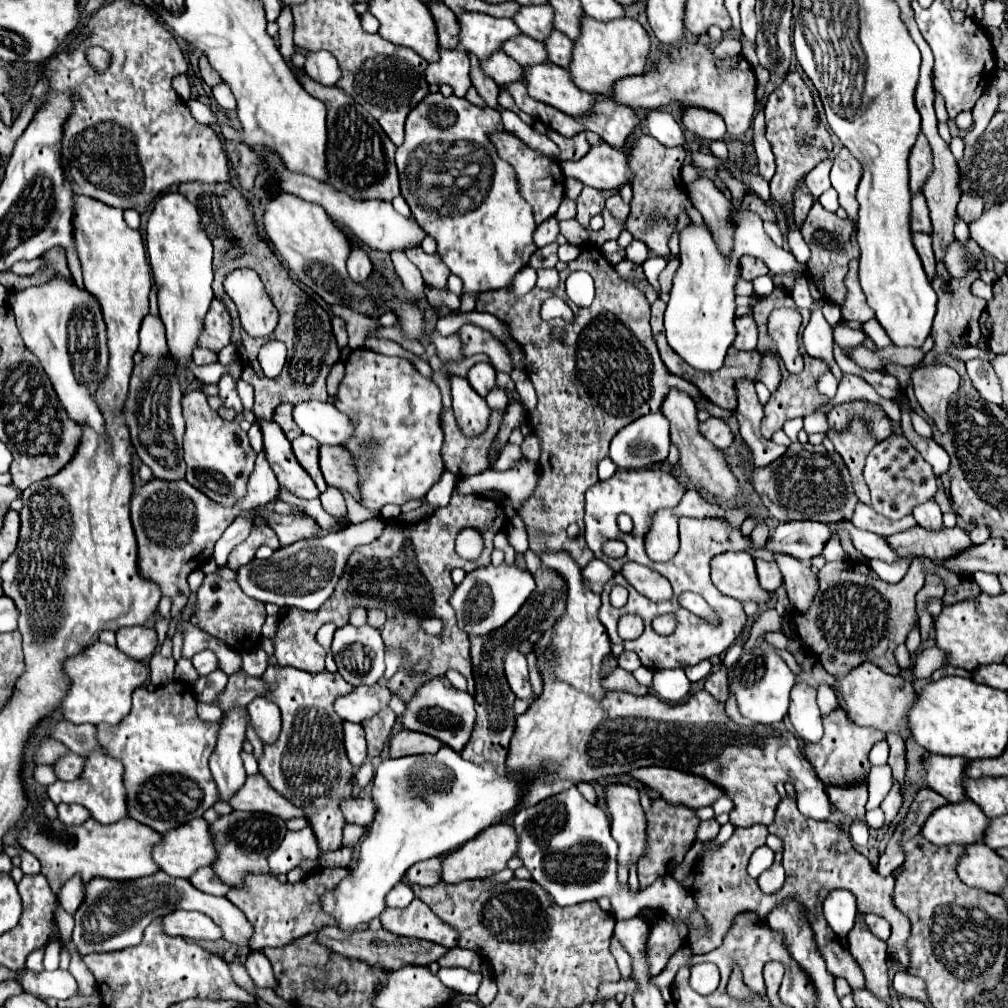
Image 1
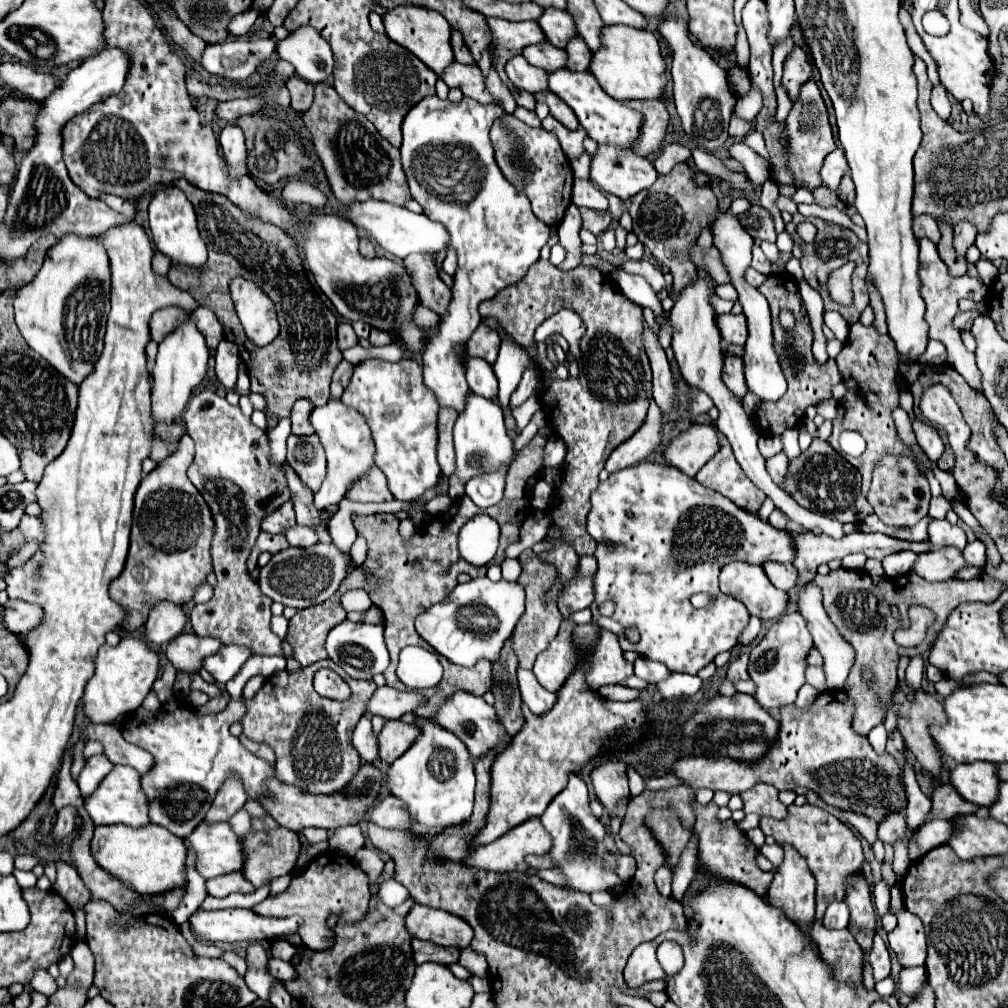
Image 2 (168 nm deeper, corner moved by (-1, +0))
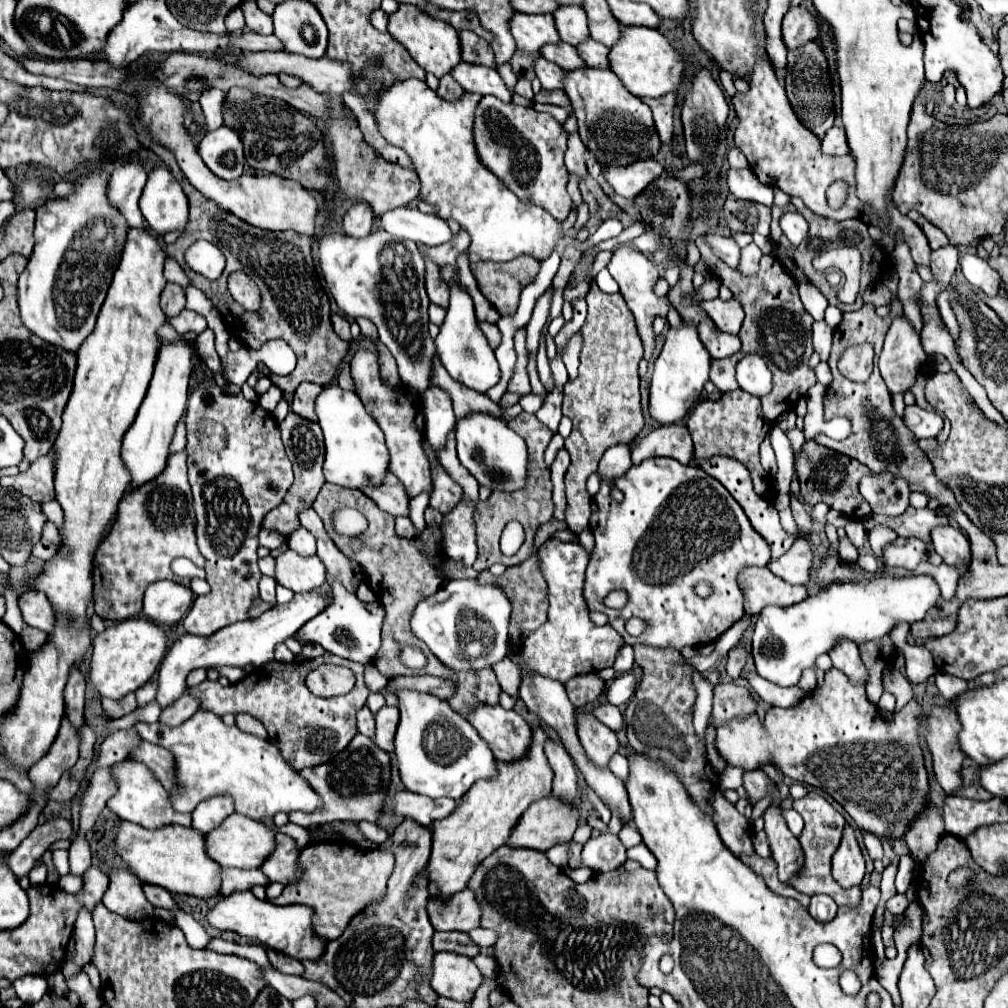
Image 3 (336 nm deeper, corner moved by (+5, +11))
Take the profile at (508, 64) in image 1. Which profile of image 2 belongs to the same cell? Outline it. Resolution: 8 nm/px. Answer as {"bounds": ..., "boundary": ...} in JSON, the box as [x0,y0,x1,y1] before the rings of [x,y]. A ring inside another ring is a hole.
{"bounds":[505,54,547,94],"boundary":[[[521,54],[515,56],[515,58],[511,58],[505,64],[505,72],[507,72],[509,80],[519,90],[525,90],[525,92],[531,92],[531,94],[547,90],[547,72],[541,70],[541,68],[531,66]]]}

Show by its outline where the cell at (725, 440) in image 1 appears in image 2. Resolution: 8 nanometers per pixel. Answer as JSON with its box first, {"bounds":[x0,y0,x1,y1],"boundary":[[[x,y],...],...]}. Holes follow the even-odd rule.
{"bounds":[665,424,719,476],"boundary":[[[693,424],[687,432],[671,440],[665,458],[687,476],[695,476],[715,452],[719,452],[717,430],[711,424]]]}

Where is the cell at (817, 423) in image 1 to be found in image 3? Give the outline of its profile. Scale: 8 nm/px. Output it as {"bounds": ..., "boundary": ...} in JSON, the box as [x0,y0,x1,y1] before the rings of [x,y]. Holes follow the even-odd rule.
{"bounds":[787,428,805,455],"boundary":[[[794,428],[787,431],[787,436],[791,442],[794,455],[796,455],[805,443],[804,431]]]}

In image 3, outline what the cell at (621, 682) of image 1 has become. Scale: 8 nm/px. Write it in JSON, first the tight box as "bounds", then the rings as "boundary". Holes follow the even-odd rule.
{"bounds":[565,673,605,709],"boundary":[[[595,673],[573,677],[565,683],[565,691],[569,695],[569,701],[573,701],[573,705],[577,709],[585,707],[585,703],[597,701],[597,697],[603,693],[603,687],[605,687],[605,683]]]}

